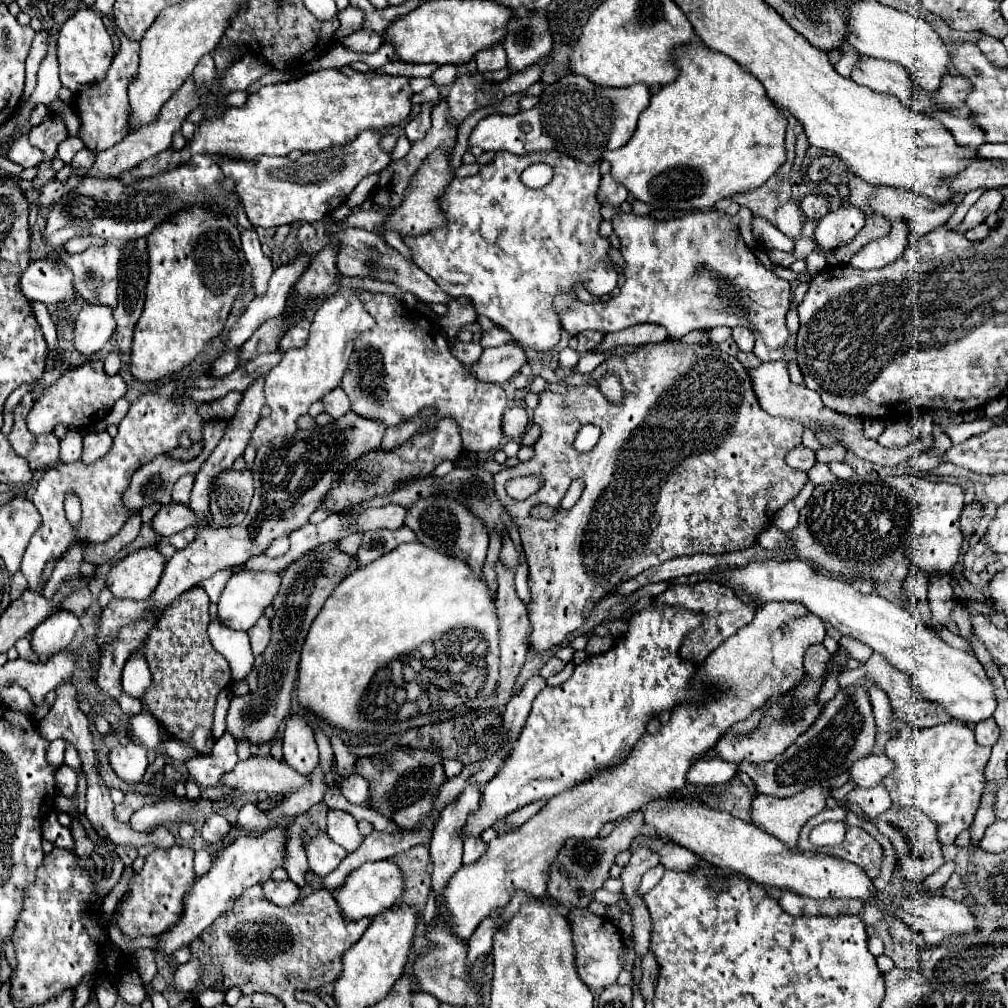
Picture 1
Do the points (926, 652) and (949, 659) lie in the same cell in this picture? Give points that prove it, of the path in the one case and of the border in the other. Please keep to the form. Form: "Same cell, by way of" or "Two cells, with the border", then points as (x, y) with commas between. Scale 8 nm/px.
Same cell, by way of (928, 646)

